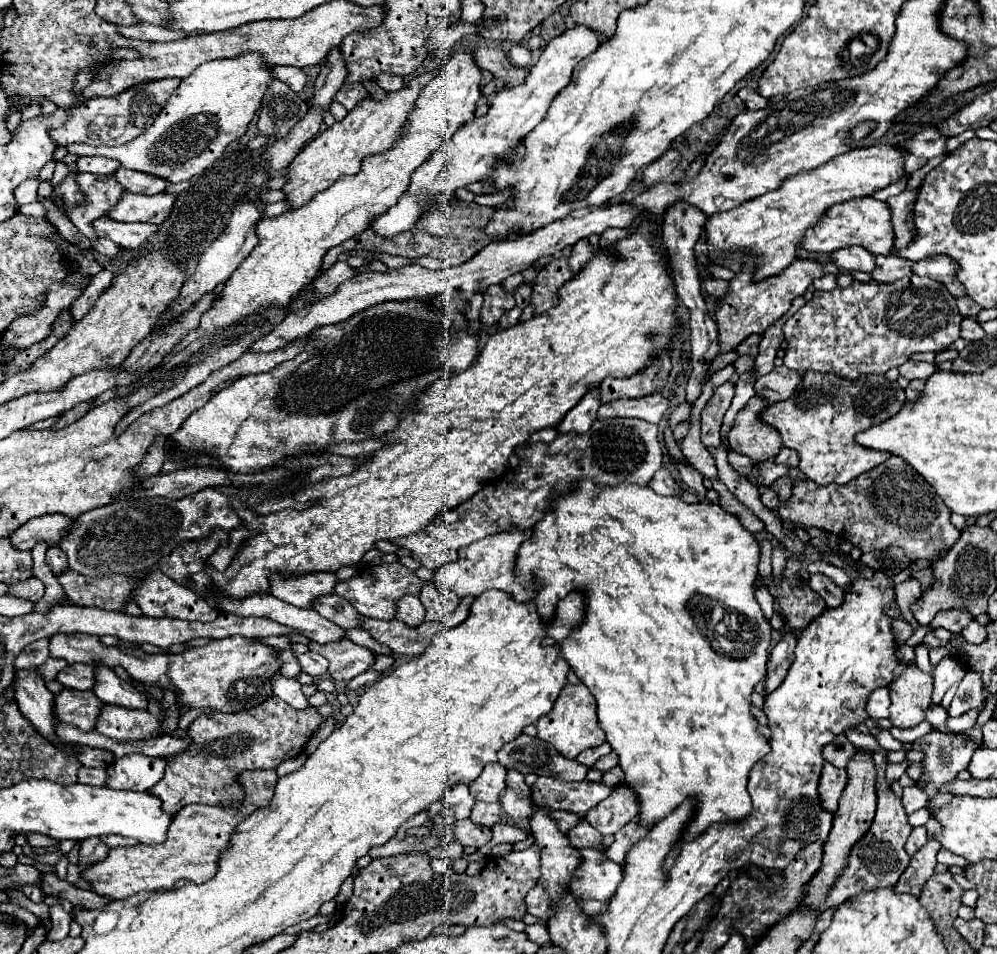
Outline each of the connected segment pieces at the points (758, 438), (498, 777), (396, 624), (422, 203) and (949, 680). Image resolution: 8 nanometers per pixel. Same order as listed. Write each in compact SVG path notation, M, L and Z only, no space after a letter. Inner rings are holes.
M755 395L753 401L749 401L743 411L739 411L735 425L729 431L731 449L741 455L747 455L753 463L769 461L777 457L781 449L781 437L777 437L777 431L757 421L757 413L761 413L765 405L767 403Z
M501 763L485 765L485 769L477 777L477 781L473 785L469 785L471 795L477 801L485 801L485 803L499 801L501 793L505 791L505 775L507 775L507 771Z
M361 617L361 629L365 629L377 643L387 645L393 655L415 657L421 655L433 635L439 631L439 623L423 621L419 627L409 627L403 621L379 621Z
M573 25L559 37L551 39L543 49L539 61L529 69L523 85L499 89L489 111L483 117L475 117L461 125L461 129L457 129L457 133L411 175L411 187L399 199L399 203L393 205L385 215L377 217L371 227L381 237L393 237L401 231L409 231L427 209L427 201L431 201L431 195L437 197L453 193L457 187L467 187L469 183L489 179L493 161L497 161L497 157L505 153L505 149L513 149L513 145L517 145L517 139L525 137L525 133L535 129L545 119L551 101L571 83L575 65L585 55L591 55L603 43L603 39L603 33L597 33L595 29L589 29L585 25Z
M947 655L945 659L941 659L939 665L937 665L935 671L933 671L935 689L933 689L933 693L931 693L931 703L933 703L933 705L939 705L941 699L943 699L943 695L945 695L945 691L947 691L951 685L957 685L957 683L963 679L965 673L967 673L967 671L963 669L963 663L961 663L957 657Z

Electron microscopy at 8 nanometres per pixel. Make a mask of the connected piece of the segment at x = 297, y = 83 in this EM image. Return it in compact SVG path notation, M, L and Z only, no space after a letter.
M269 67L269 69L277 79L285 81L291 89L295 89L295 93L303 91L307 75L301 69L293 69L293 67Z

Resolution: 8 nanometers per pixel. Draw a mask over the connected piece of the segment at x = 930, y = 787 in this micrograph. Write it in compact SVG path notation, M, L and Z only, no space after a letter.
M939 731L930 732L912 745L929 745L923 761L923 791L933 797L933 805L929 805L929 811L949 803L953 797L937 793L937 785L943 785L945 781L955 781L957 773L963 771L965 765L969 765L969 757L979 745L963 733L945 734Z

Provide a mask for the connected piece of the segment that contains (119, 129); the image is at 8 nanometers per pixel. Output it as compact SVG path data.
M179 79L153 81L149 85L137 85L137 89L127 89L127 93L121 93L117 97L93 97L89 101L83 101L73 111L69 111L69 119L61 127L49 131L49 137L53 137L53 143L59 147L67 147L71 143L107 147L125 145L127 141L141 135L155 121L157 113L163 109L165 101L179 83Z

